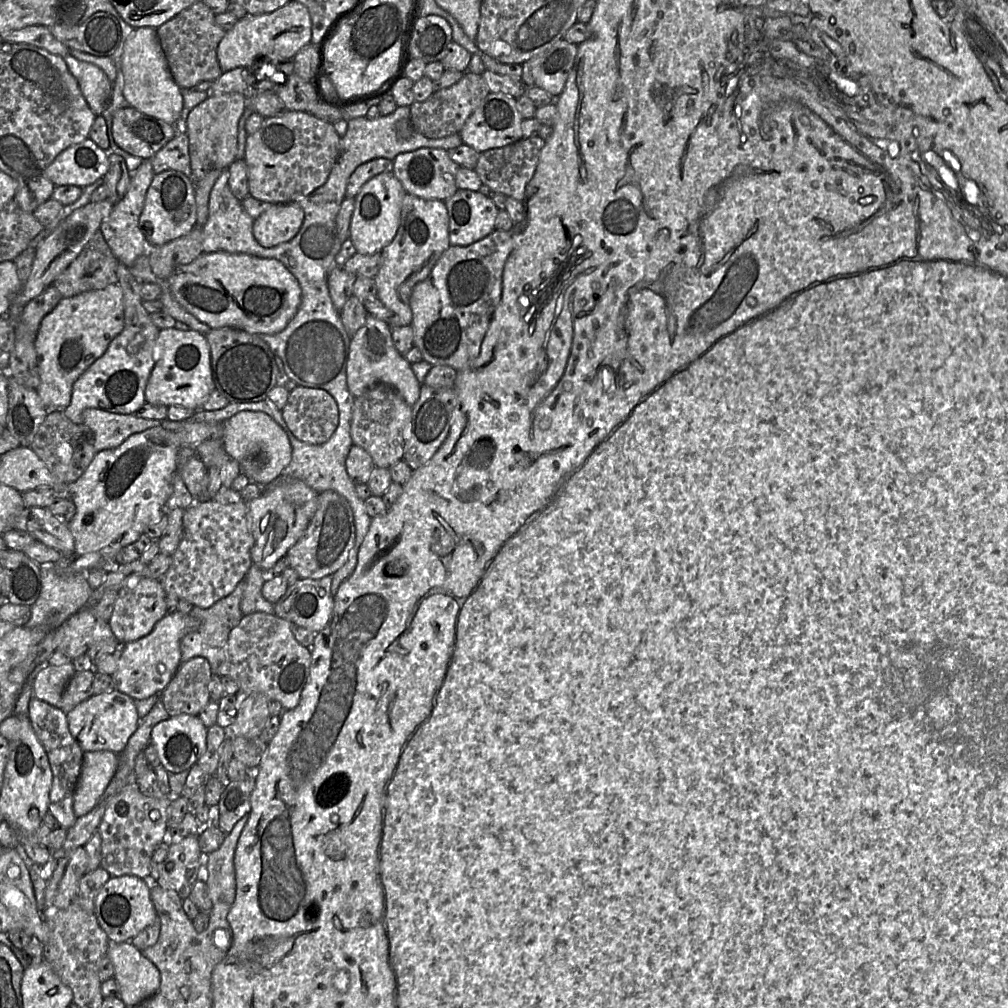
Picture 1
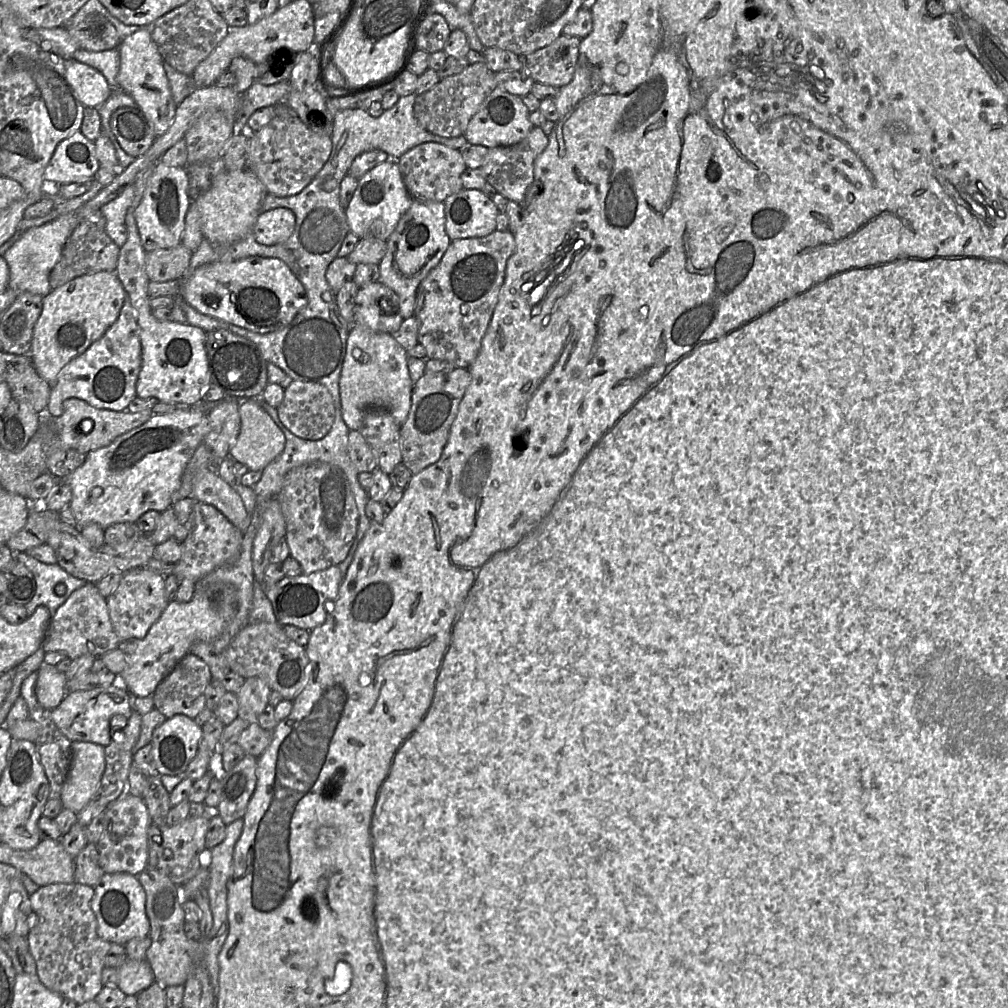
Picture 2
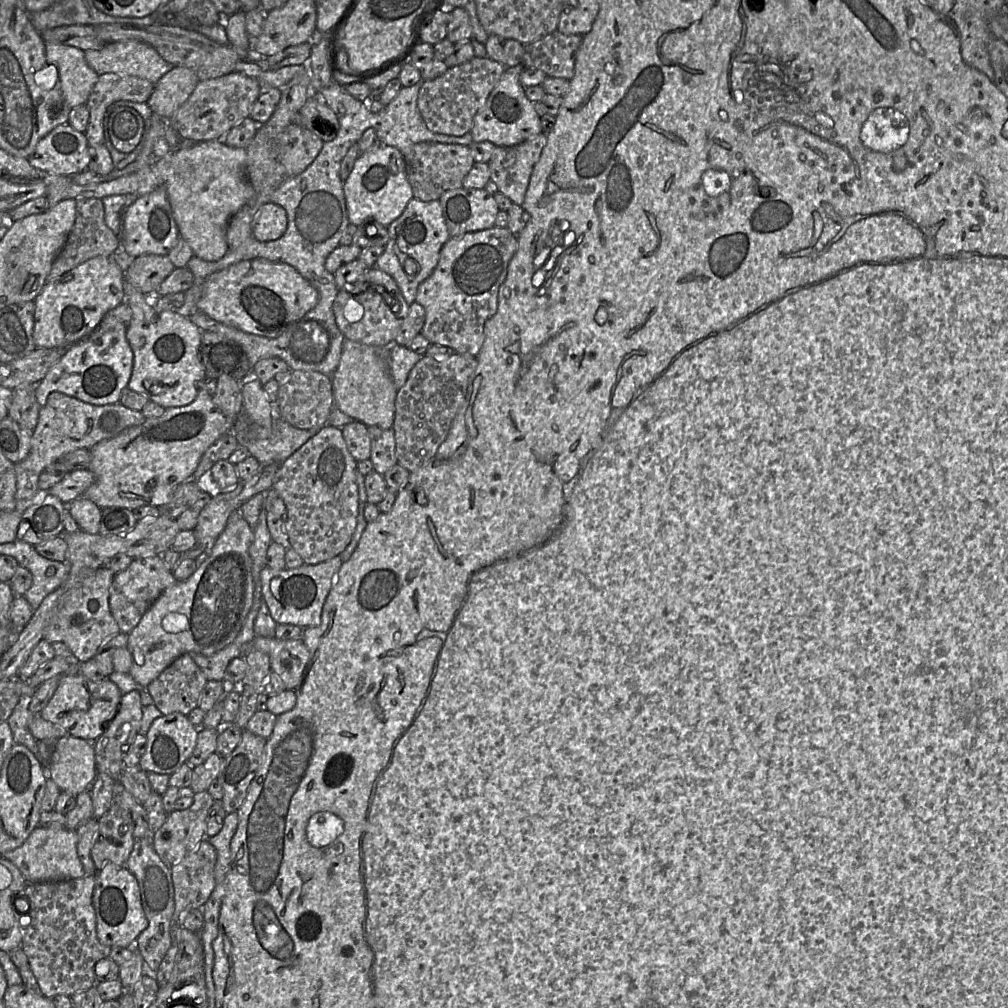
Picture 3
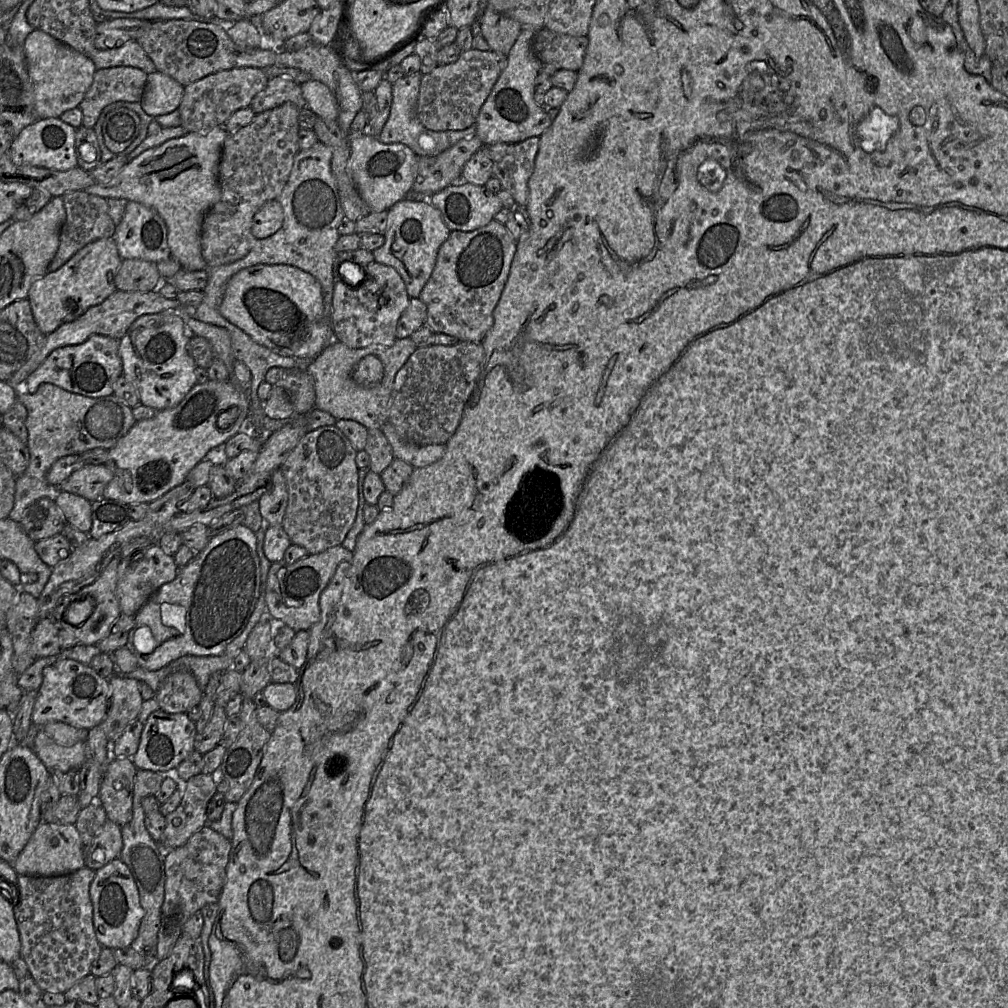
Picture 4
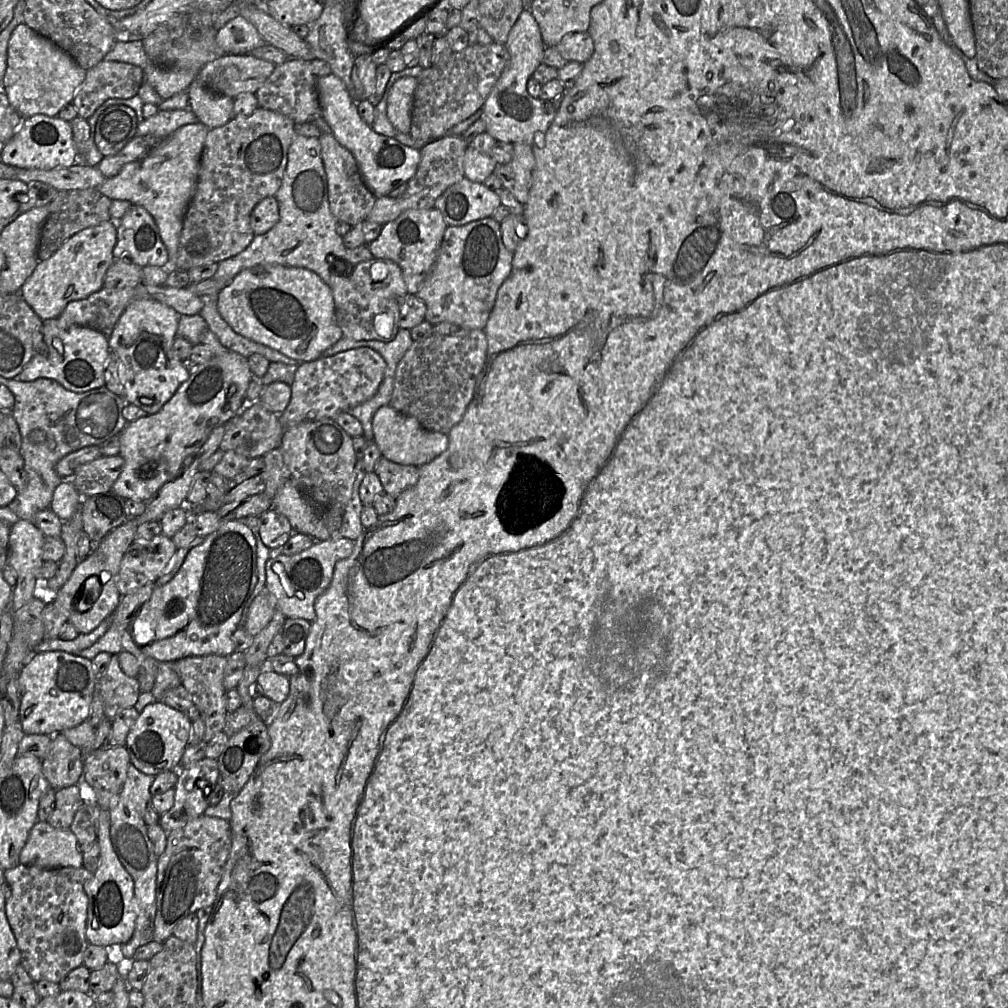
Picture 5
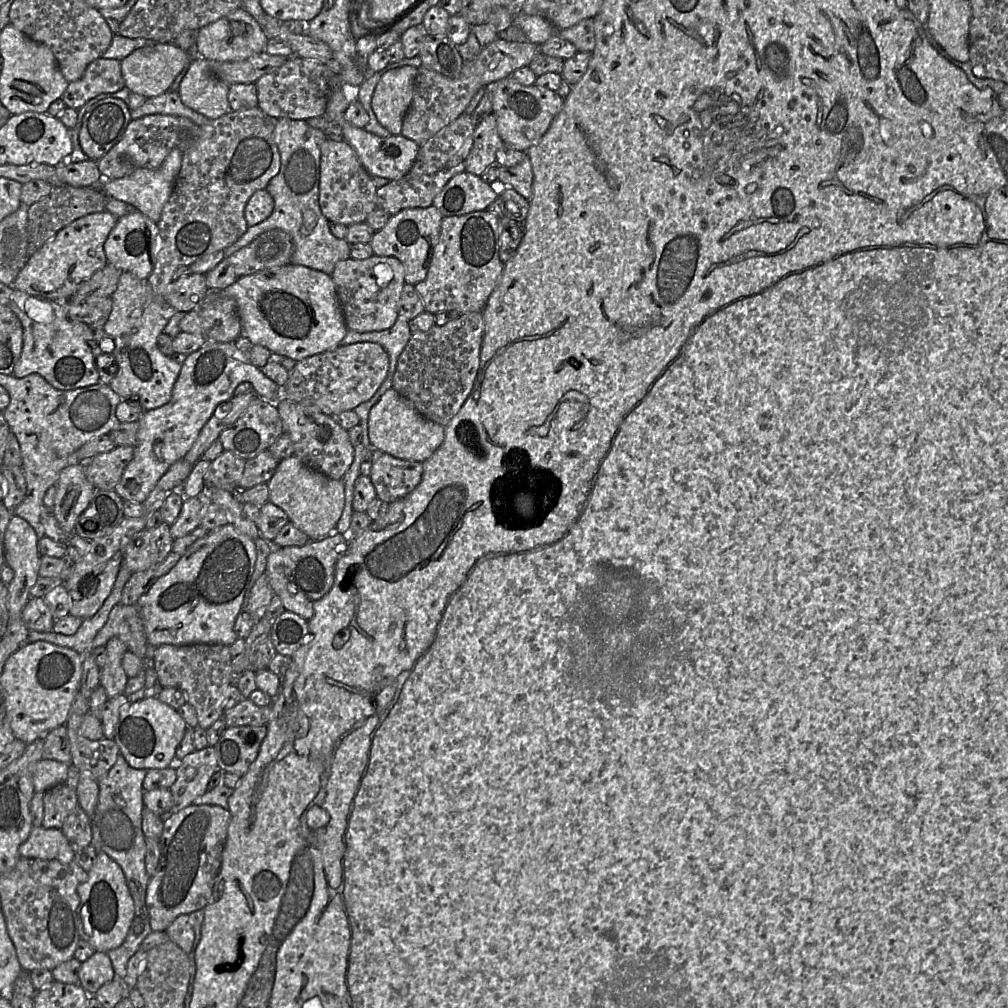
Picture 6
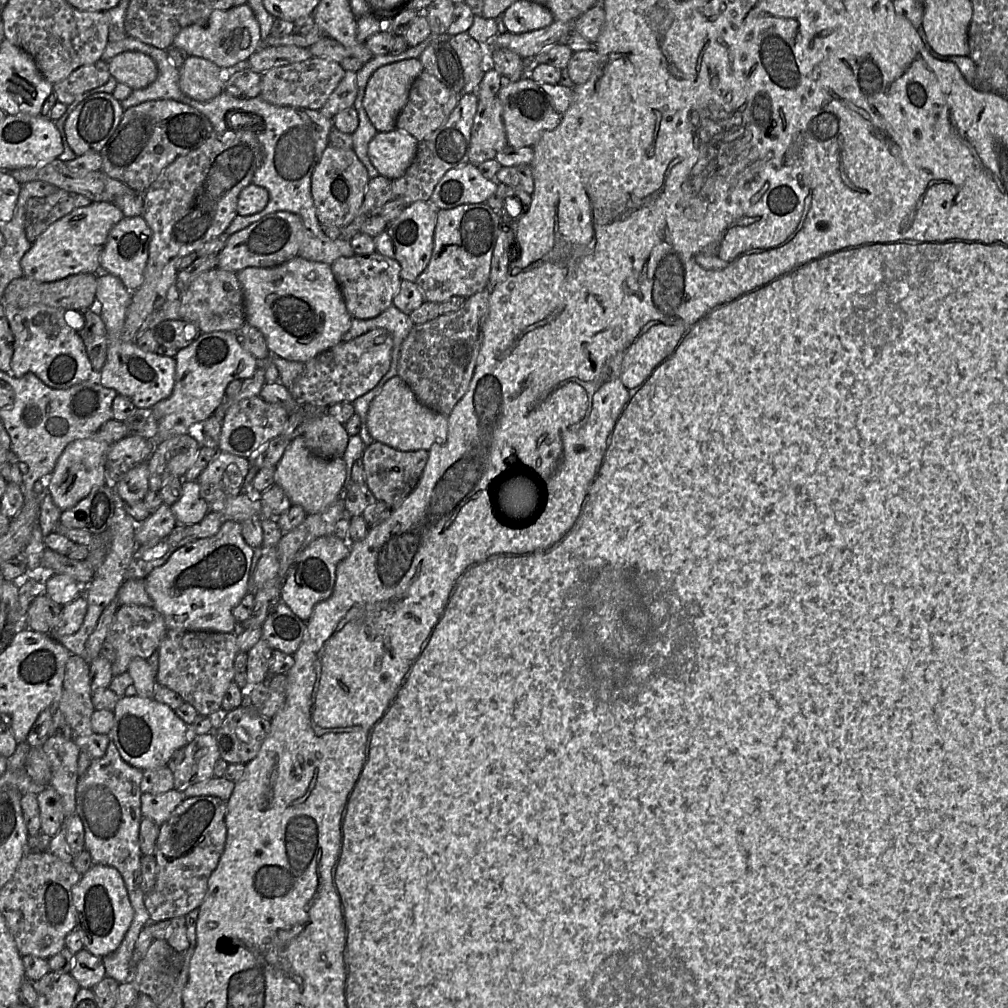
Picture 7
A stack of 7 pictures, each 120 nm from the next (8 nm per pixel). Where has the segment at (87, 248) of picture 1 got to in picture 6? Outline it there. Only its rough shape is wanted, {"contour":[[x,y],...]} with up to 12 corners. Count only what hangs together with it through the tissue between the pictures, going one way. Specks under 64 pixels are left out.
{"contour":[[54,186],[28,207],[27,252],[106,210],[99,187]]}

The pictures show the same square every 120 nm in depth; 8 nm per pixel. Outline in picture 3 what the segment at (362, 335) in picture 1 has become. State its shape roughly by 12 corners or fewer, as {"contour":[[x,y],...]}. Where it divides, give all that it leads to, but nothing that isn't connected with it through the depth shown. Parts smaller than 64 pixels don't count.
{"contour":[[346,339],[335,406],[391,429],[389,347]]}

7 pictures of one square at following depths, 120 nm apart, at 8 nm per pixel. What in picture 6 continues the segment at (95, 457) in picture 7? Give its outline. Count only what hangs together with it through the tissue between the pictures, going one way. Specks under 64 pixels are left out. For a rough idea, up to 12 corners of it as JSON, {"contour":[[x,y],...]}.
{"contour":[[82,463],[60,472],[51,512],[68,535],[96,489]]}

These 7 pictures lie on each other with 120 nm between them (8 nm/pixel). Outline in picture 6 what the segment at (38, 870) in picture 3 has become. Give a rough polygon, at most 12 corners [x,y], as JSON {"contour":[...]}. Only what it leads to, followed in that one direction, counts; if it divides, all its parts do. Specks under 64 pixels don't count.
{"contour":[[33,827],[21,858],[74,861],[61,829]]}

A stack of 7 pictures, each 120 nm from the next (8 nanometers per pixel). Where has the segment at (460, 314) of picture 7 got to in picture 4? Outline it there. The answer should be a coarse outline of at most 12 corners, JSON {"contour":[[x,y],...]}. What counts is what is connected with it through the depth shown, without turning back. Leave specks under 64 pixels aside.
{"contour":[[482,343],[417,347],[388,421],[411,445],[446,444],[484,361]]}

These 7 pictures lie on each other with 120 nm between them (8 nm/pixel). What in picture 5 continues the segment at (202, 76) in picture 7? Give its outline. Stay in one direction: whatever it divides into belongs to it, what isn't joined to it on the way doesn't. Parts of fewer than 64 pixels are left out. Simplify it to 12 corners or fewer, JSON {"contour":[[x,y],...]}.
{"contour":[[196,79],[186,90],[188,109],[210,129],[233,117],[234,99]]}

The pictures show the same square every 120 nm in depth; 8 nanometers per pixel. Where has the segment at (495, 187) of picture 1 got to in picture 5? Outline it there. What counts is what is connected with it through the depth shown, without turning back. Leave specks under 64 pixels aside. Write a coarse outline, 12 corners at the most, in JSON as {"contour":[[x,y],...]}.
{"contour":[[513,143],[510,162],[493,173],[527,203],[536,166],[533,145]]}

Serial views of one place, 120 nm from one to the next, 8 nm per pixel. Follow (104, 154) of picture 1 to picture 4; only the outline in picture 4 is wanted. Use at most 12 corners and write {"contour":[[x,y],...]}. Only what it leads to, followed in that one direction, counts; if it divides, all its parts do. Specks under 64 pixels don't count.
{"contour":[[60,118],[26,126],[8,150],[16,165],[78,166],[76,129]]}

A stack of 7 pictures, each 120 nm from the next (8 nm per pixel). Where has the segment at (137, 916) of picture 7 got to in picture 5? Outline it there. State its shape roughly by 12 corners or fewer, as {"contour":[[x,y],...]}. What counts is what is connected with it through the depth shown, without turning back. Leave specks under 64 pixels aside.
{"contour":[[129,764],[110,840],[139,914],[125,962],[154,937],[159,856],[144,821],[155,775]]}

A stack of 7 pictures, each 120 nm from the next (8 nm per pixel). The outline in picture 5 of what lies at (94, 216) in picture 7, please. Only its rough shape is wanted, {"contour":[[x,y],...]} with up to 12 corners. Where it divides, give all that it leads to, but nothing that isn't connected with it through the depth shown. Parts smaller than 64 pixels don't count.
{"contour":[[117,222],[79,231],[19,294],[41,320],[103,288]]}

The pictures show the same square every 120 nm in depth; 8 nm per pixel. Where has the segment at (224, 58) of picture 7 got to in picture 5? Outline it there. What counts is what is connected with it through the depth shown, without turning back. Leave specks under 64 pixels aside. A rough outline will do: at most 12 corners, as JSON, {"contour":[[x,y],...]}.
{"contour":[[237,16],[217,31],[227,55],[245,55],[266,44]]}

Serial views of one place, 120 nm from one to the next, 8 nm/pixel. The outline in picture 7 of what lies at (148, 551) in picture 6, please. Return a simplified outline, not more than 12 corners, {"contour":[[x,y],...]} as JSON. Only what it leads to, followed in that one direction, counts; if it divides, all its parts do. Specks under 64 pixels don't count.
{"contour":[[162,503],[136,526],[140,547],[161,539],[177,525],[171,506]]}

